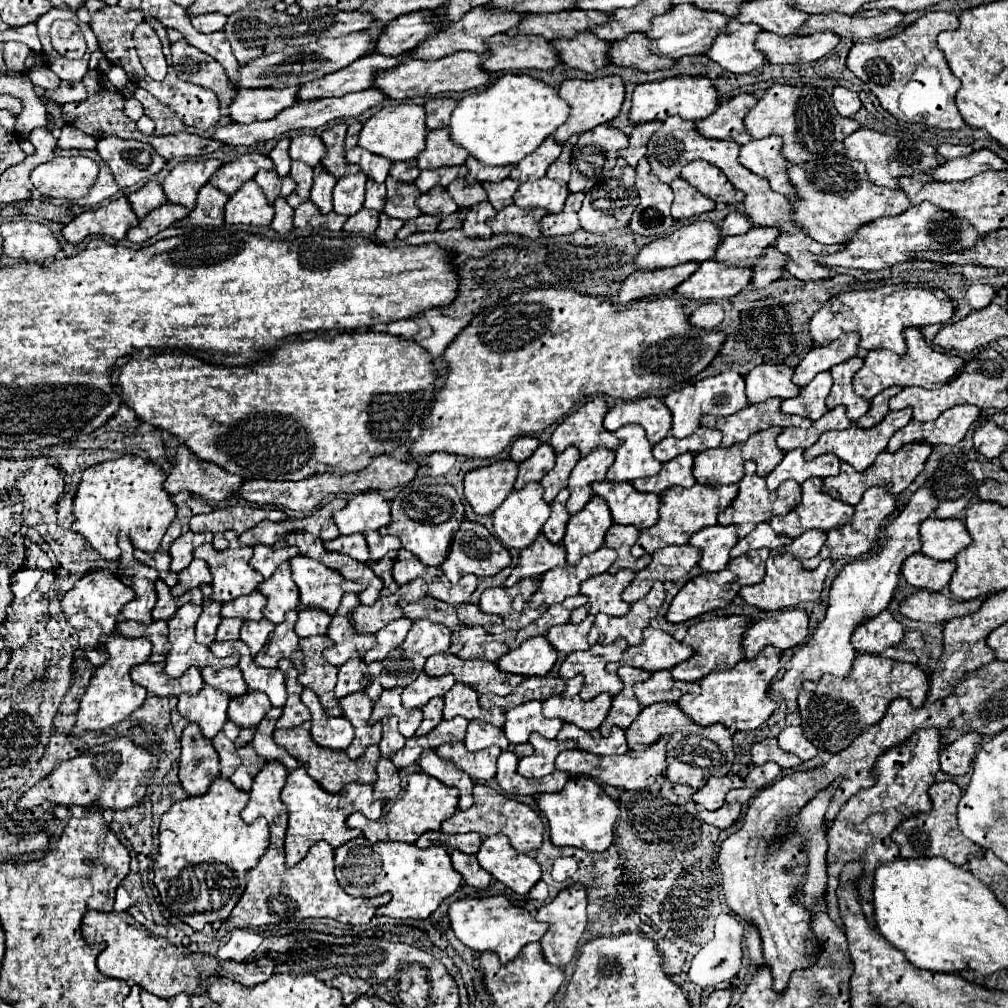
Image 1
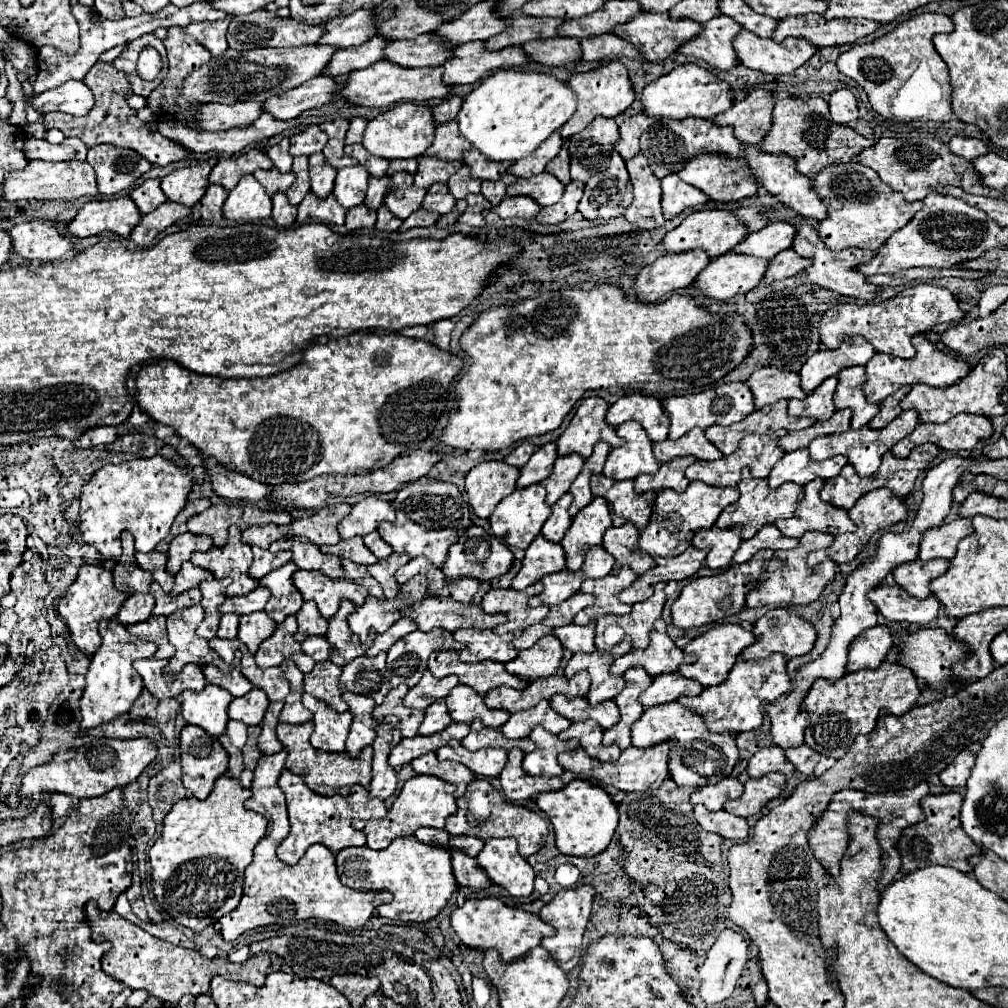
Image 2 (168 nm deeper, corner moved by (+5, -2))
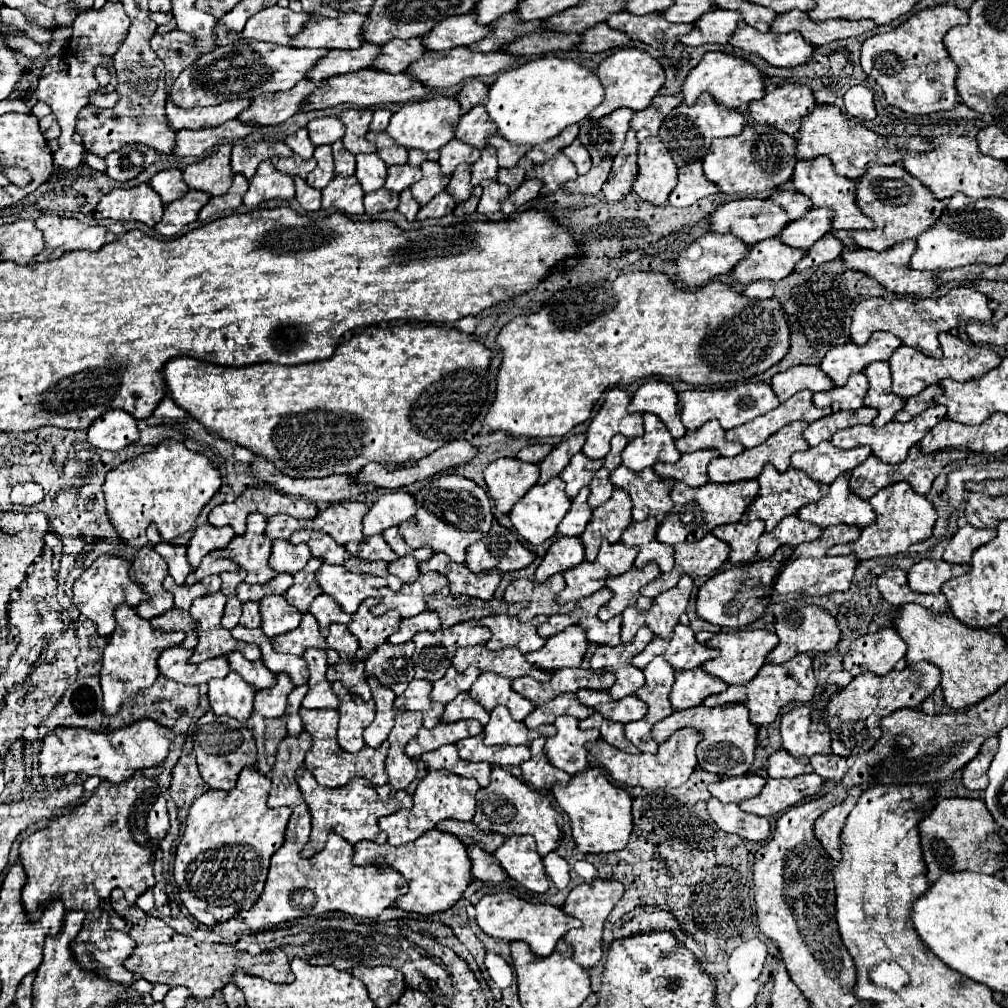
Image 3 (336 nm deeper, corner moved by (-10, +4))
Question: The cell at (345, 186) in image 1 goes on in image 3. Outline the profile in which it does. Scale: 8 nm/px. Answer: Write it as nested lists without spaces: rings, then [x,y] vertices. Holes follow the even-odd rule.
[[[356,155],[356,177],[364,189],[364,193],[372,193],[384,187],[388,167],[386,163],[376,155]]]

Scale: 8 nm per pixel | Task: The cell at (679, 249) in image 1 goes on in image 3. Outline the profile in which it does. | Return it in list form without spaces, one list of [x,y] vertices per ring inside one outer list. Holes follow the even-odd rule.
[[[738,199],[720,205],[708,215],[708,231],[712,233],[732,233],[738,239],[742,239],[746,245],[754,245],[758,241],[778,237],[778,233],[788,225],[790,219],[776,203],[770,199]]]

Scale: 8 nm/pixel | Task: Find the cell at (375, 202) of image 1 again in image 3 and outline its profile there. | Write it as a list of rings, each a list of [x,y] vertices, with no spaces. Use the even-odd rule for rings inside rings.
[[[392,165],[388,169],[388,179],[384,189],[392,191],[392,193],[400,193],[404,189],[408,189],[412,183],[416,183],[420,179],[420,169],[418,167],[410,167],[410,165]]]

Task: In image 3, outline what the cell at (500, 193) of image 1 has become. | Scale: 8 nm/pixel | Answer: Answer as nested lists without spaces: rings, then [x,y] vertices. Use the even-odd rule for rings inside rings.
[[[522,157],[516,167],[512,167],[512,169],[500,169],[500,171],[498,171],[498,181],[504,183],[504,185],[508,185],[510,191],[516,191],[516,189],[520,187],[520,183],[524,181],[524,175],[526,175],[532,167],[534,167],[534,165],[532,165],[528,159]]]

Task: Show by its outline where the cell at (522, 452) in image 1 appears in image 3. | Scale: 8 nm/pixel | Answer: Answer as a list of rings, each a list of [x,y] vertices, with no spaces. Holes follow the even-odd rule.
[[[534,443],[534,445],[524,447],[524,449],[518,453],[518,459],[520,459],[520,461],[526,461],[526,463],[540,463],[550,451],[552,451],[552,445]]]

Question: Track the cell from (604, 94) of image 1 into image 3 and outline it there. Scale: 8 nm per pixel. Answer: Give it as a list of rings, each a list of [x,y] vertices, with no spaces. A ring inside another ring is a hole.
[[[618,49],[618,51],[614,51],[612,55],[608,55],[600,63],[596,75],[598,75],[606,95],[604,95],[604,101],[588,115],[588,119],[592,119],[592,121],[612,113],[618,107],[642,111],[646,105],[650,105],[650,101],[658,93],[660,85],[664,83],[664,71],[660,69],[660,63],[644,49]]]

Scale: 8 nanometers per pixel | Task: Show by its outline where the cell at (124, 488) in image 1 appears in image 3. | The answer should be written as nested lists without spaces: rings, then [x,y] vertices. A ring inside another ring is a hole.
[[[164,439],[154,451],[128,459],[112,469],[102,489],[116,533],[124,543],[140,549],[140,545],[146,543],[144,533],[150,523],[158,525],[158,533],[164,541],[172,541],[192,529],[202,507],[220,489],[220,473],[204,455],[186,449],[178,441]]]

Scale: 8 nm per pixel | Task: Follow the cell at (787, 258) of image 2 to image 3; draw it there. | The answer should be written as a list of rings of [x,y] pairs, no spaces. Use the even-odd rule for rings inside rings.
[[[824,235],[822,239],[818,239],[808,251],[806,255],[800,259],[800,263],[796,265],[796,271],[804,271],[808,267],[814,267],[814,265],[820,265],[820,263],[826,263],[826,261],[832,261],[836,259],[840,253],[842,253],[844,245],[832,237],[832,235]]]

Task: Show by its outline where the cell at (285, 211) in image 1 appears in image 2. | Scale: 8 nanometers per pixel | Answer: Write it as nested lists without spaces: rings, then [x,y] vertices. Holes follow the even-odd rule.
[[[285,193],[273,195],[273,219],[279,227],[291,227],[297,217],[297,207],[287,201]]]

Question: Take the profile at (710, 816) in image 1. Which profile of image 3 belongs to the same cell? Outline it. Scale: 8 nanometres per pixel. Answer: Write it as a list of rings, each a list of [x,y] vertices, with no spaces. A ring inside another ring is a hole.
[[[710,797],[708,813],[722,831],[736,833],[748,841],[766,841],[770,837],[770,823],[766,817],[750,815],[742,811],[736,803],[720,803]]]

